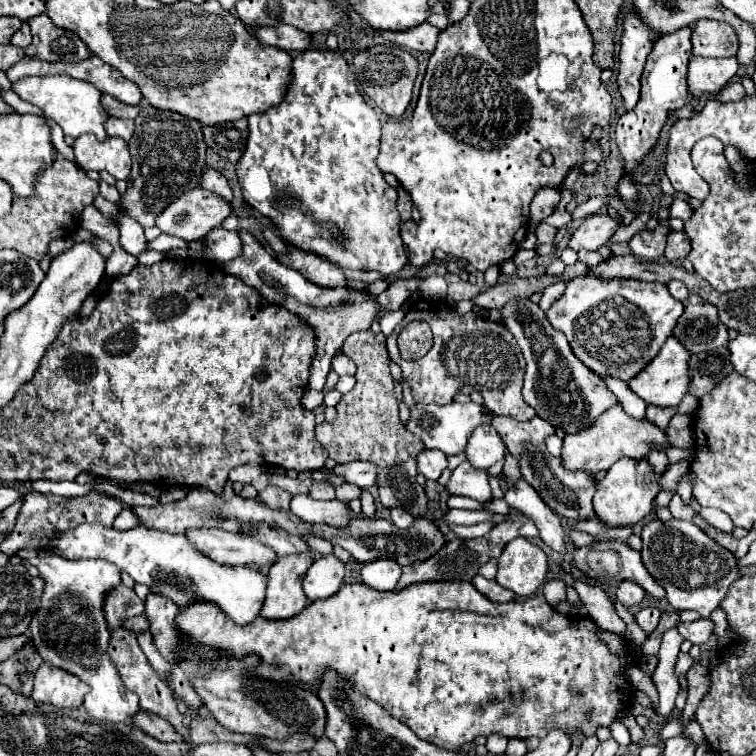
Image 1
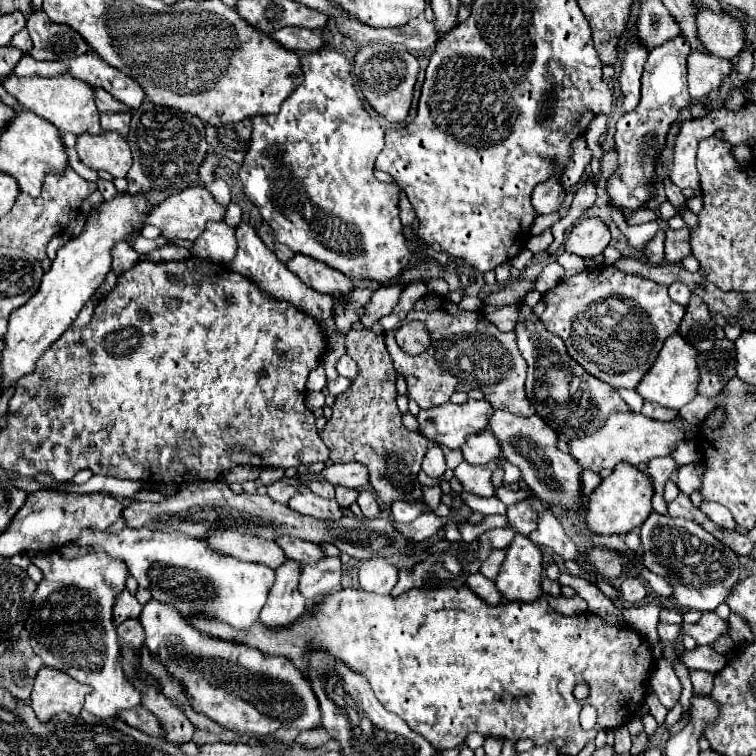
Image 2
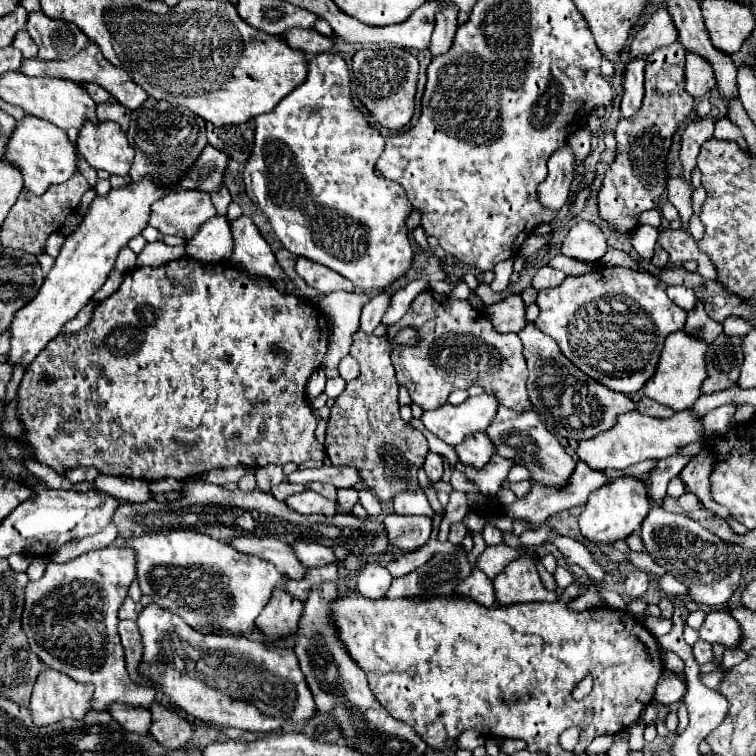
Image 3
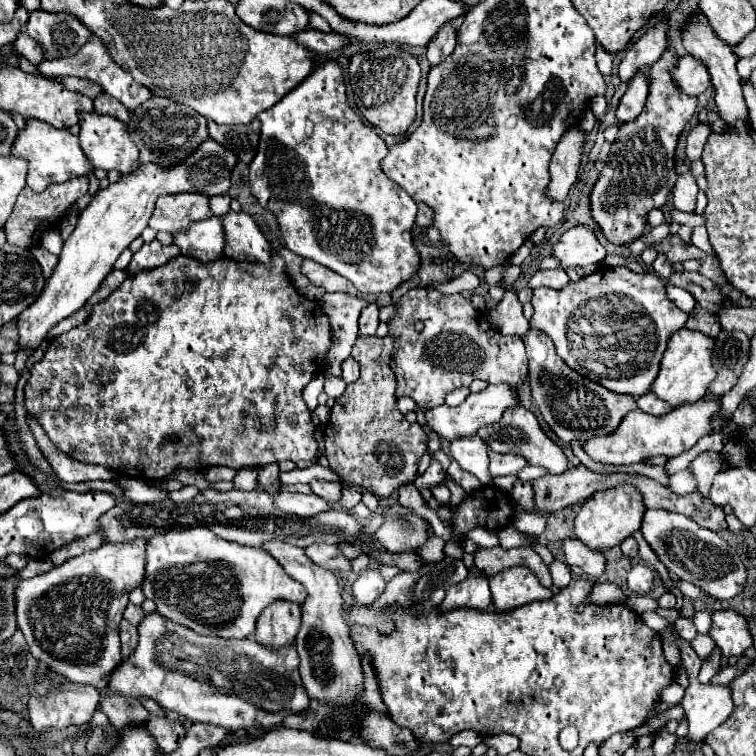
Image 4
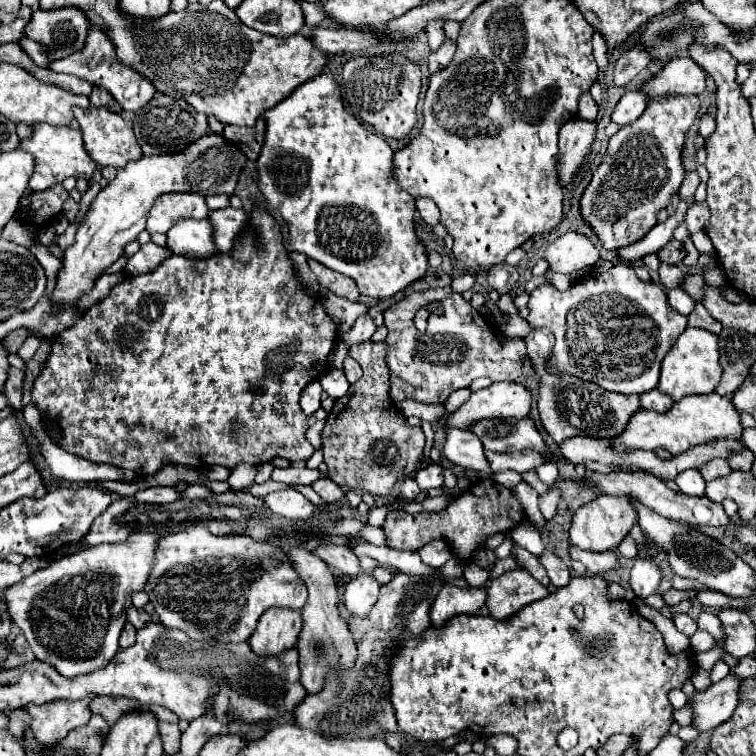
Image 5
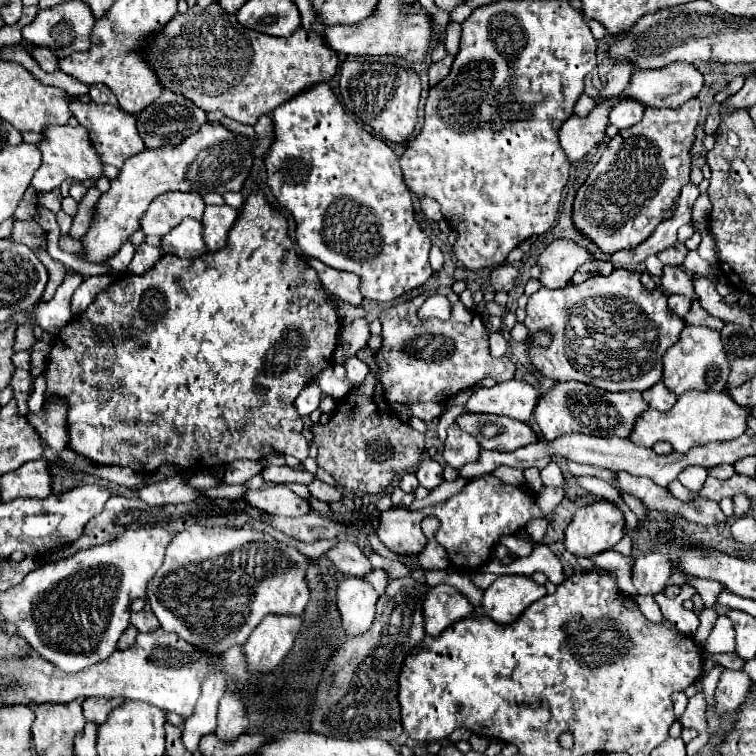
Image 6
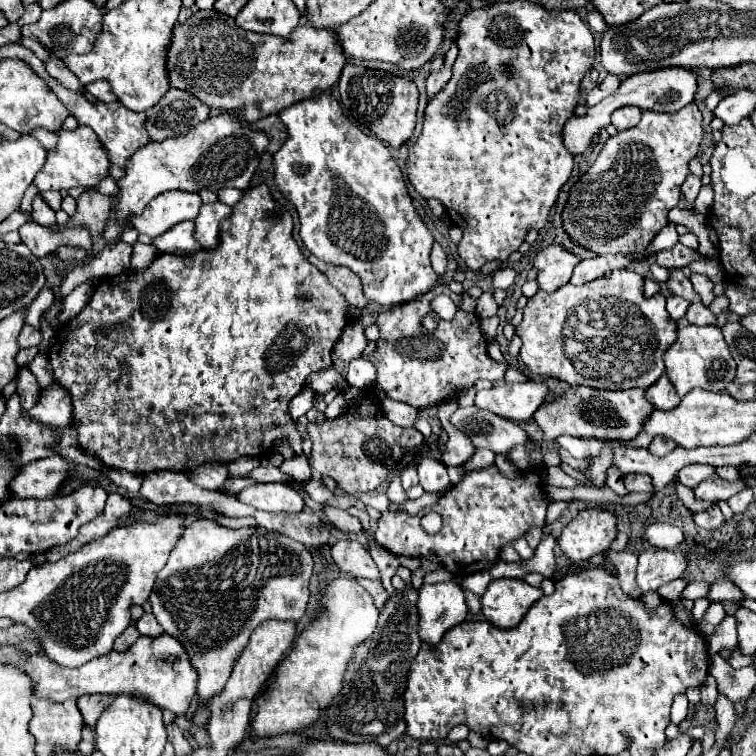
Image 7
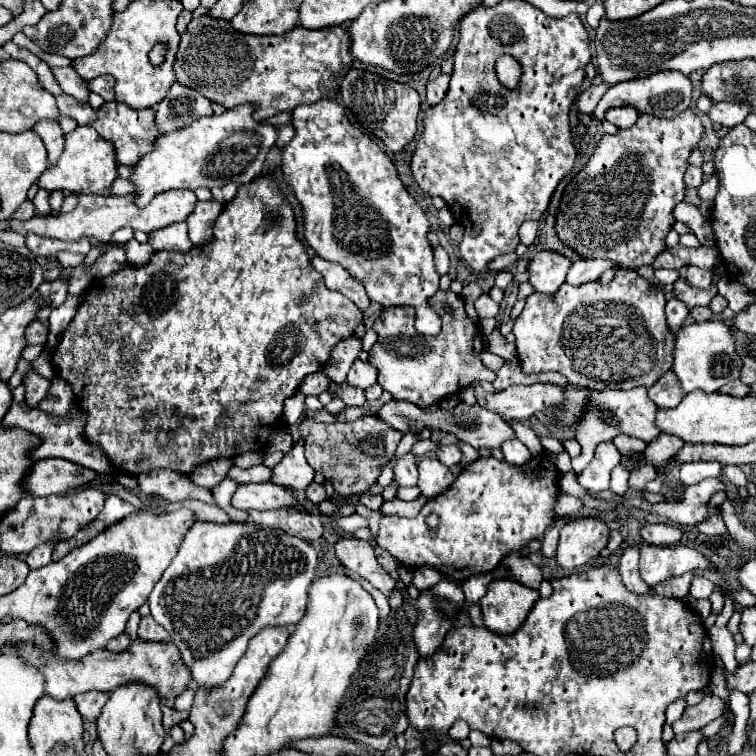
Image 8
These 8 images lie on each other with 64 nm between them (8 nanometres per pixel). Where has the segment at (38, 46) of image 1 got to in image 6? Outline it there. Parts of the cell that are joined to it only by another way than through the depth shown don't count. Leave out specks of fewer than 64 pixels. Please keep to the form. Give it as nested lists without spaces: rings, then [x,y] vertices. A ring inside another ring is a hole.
[[[68,2],[68,4],[60,4],[56,8],[48,8],[48,10],[40,10],[38,16],[26,24],[22,28],[22,36],[26,42],[38,44],[38,46],[46,46],[52,52],[56,52],[58,58],[66,58],[74,52],[86,50],[90,44],[90,32],[94,26],[94,16],[90,12],[90,8],[84,2]]]

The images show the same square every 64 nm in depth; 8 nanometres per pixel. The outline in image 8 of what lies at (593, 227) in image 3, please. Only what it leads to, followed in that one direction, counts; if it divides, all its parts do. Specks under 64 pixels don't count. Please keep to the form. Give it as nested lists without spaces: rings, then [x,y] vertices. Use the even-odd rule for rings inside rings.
[[[542,250],[538,252],[528,270],[530,270],[530,284],[544,294],[554,294],[564,282],[566,282],[566,274],[572,266],[572,260],[568,260],[566,256],[560,256],[552,250]]]

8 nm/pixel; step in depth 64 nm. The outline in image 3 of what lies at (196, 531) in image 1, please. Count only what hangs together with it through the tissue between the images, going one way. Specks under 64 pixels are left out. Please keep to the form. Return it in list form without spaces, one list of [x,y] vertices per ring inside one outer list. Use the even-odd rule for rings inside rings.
[[[234,536],[228,540],[232,548],[236,548],[244,556],[260,556],[262,560],[272,562],[280,572],[290,576],[292,580],[300,580],[306,572],[306,568],[292,556],[292,550],[286,542],[280,542],[278,538],[250,538],[250,536]]]

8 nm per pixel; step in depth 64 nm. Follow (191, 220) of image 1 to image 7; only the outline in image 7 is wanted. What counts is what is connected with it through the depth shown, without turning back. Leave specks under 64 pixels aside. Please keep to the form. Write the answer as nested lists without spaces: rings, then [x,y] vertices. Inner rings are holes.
[[[180,190],[164,192],[156,196],[156,200],[152,200],[152,204],[148,204],[140,216],[134,216],[132,224],[140,234],[156,238],[182,220],[194,220],[200,212],[200,206],[202,200],[198,194]]]

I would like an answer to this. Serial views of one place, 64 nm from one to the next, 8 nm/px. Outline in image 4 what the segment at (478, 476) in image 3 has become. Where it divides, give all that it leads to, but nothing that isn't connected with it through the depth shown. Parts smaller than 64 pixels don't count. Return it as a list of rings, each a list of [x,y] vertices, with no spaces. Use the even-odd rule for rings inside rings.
[[[489,451],[490,466],[488,472],[492,478],[498,476],[508,476],[508,474],[516,474],[520,472],[520,468],[526,466],[526,462],[522,464],[520,456],[512,456],[512,454],[496,454],[496,452]]]

